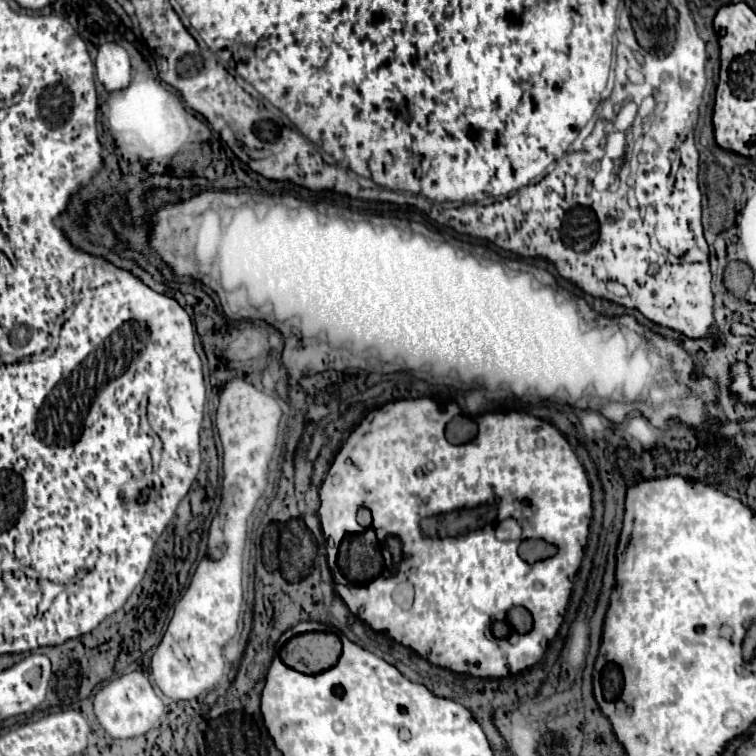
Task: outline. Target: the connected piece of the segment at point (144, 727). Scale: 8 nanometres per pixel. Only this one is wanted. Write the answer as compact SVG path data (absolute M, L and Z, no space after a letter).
M132 671L128 675L122 675L102 687L94 697L94 713L100 721L100 725L106 729L106 733L114 739L130 739L148 733L156 721L164 713L162 699L154 693L150 681L140 671Z

